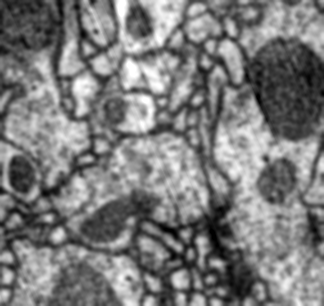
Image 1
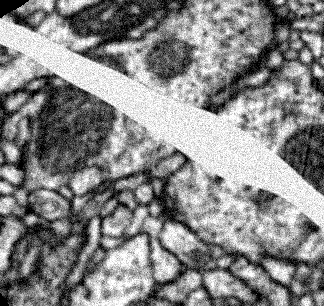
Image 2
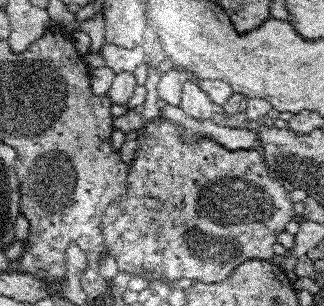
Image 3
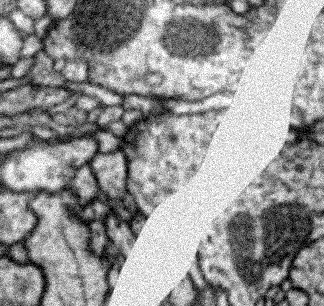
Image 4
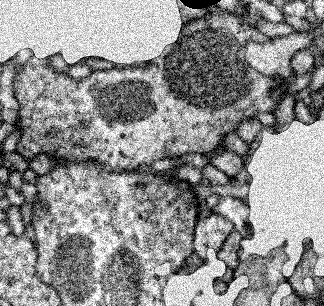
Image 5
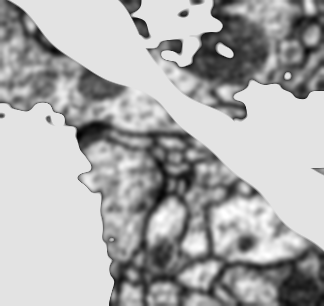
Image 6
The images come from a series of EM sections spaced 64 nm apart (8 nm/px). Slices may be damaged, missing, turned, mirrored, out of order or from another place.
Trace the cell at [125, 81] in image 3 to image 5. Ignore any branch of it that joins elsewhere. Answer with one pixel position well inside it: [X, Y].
[229, 163]

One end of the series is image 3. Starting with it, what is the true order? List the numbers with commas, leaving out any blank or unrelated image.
3, 5, 4, 2, 6, 1

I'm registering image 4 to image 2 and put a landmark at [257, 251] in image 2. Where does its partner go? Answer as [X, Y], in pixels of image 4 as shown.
[213, 260]

